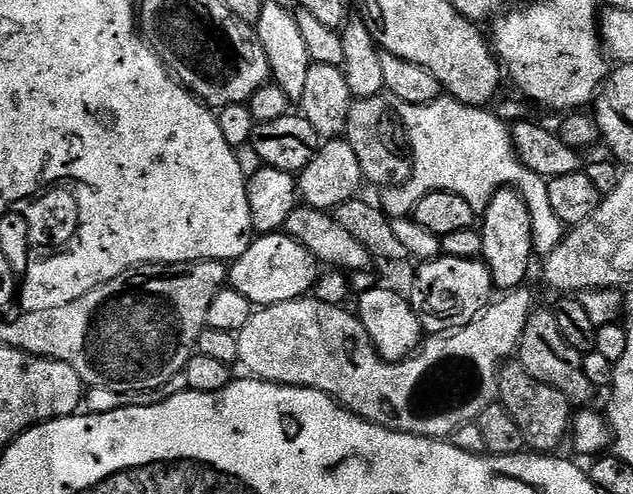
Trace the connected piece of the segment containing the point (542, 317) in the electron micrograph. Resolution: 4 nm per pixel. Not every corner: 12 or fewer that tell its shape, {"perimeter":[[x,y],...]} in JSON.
{"perimeter":[[536,307],[517,363],[575,406],[593,395],[583,353],[550,307]]}

